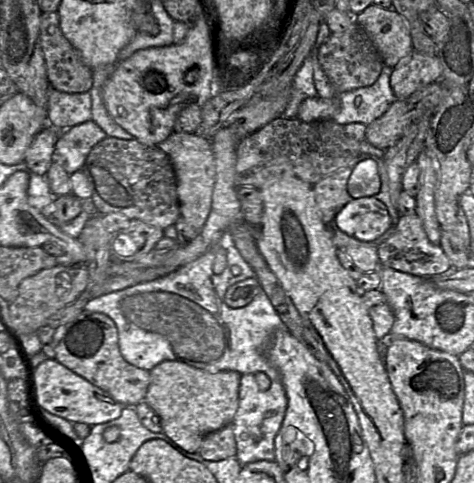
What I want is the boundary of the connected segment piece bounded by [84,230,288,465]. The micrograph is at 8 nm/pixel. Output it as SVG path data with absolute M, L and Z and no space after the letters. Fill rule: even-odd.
M227 230L213 248L175 272L123 290L93 297L84 306L84 311L103 313L115 322L120 353L128 363L138 368L151 371L163 361L174 360L210 373L236 371L241 374L239 406L231 425L237 444L235 457L242 465L263 460L275 461L275 437L281 428L288 405L281 375L271 364L266 353L275 332L285 326L266 293L262 290L248 305L241 308L231 308L224 300L231 285L252 277L255 277L253 269L235 246L231 231ZM220 255L225 256L226 266L223 272L215 274L214 261ZM234 265L241 267L238 276L231 272Z

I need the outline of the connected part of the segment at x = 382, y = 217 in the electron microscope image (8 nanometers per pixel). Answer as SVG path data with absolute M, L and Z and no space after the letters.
M373 196L353 199L335 218L342 232L363 242L382 236L390 228L391 220L385 204Z

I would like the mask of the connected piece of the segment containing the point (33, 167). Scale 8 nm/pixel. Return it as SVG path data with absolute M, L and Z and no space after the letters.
M51 125L39 132L25 152L23 163L30 173L44 175L48 171L61 131Z

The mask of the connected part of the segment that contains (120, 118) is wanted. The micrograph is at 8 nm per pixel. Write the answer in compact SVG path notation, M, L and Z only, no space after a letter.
M200 1L200 13L195 12L188 25L188 33L181 44L151 47L135 52L122 62L116 62L115 70L106 80L102 95L110 116L134 139L146 145L158 146L174 131L174 123L180 111L189 103L202 106L208 99L230 89L223 55L218 46L218 33L210 9Z

